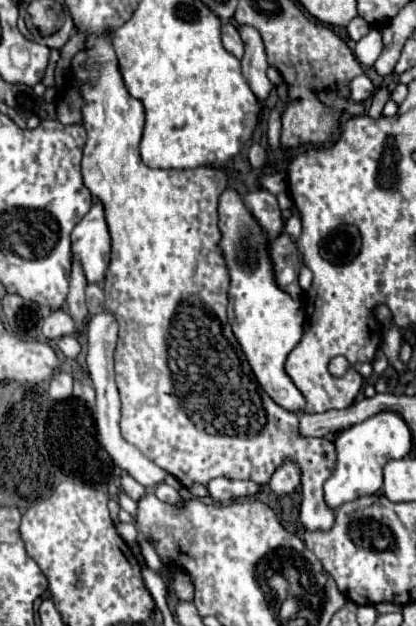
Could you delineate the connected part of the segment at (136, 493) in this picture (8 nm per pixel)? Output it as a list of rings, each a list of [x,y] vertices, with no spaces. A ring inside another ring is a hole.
[[[124,475],[124,477],[122,477],[122,489],[124,489],[134,501],[138,501],[138,499],[144,495],[144,487],[142,487],[138,481],[134,481],[130,475]]]

